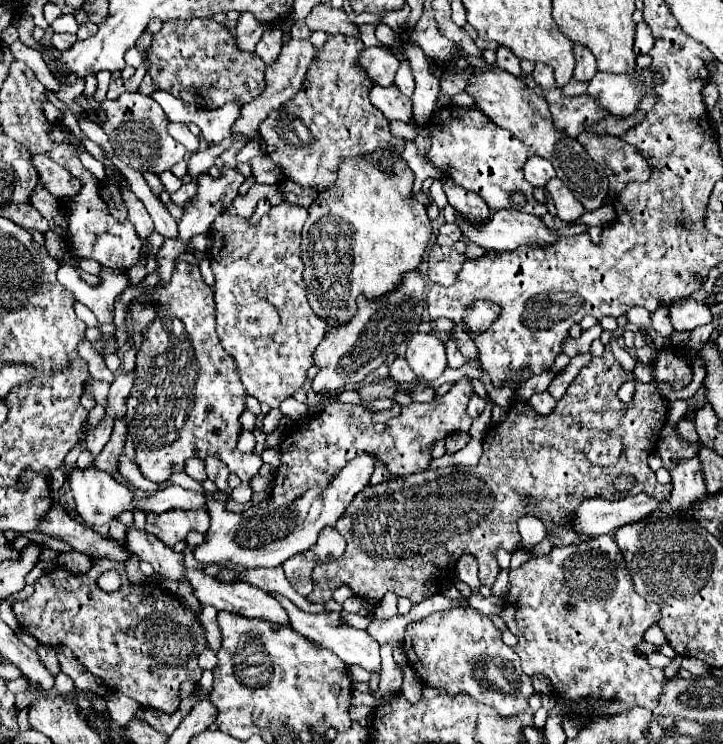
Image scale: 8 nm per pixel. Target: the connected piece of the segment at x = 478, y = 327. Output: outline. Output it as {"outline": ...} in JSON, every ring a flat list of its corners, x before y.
{"outline":[[473,302,465,310,465,322,471,326,473,332,483,332,489,328,491,320,499,316,499,306,493,302]]}

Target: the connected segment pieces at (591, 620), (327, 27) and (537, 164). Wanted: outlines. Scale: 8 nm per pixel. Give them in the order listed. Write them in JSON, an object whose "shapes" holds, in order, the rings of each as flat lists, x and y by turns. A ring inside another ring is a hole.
{"shapes":[[[595,536,579,544,557,546,549,554,531,558,517,570,511,570,509,584,509,598,505,600,505,608,499,616,517,636,517,644,513,646,513,650,521,658,521,668,529,676,547,676,557,696,569,700,580,698,583,708,577,709,574,716,604,717,619,714,637,704,647,708,657,706,665,676,663,670,653,670,647,664,647,658,639,654,639,644,643,642,647,628,659,622,659,606,643,600,643,596,635,592,635,584,631,584,627,564,623,560,623,554,619,554,619,546,615,544,613,536],[589,696,607,700,615,698,619,710,591,714,585,706,585,698]],[[317,4,311,14,305,18,305,24,311,30,323,30,331,36,335,34,347,34,347,36,359,36,359,30,355,24,349,22,347,14,343,10,333,8,331,4]],[[529,156,527,164,525,164,525,180,535,186,535,188,543,188,551,178,555,178,555,168,549,160,543,160,541,156]]]}

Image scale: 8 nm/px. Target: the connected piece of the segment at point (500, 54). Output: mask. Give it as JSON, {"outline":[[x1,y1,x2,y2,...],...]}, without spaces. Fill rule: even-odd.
{"outline":[[499,46,497,48,497,62,495,62,499,68,511,72,513,76,521,76,521,68,519,68,519,58,509,50,509,48,503,48]]}

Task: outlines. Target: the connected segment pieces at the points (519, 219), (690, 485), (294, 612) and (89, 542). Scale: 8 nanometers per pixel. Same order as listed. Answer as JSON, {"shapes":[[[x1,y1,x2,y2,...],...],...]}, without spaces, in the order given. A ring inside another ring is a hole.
{"shapes":[[[505,208,505,210,499,210,499,212,491,212,491,216,489,216,487,220,483,220,481,224,471,224,465,216,455,214,455,222,457,222,457,226,461,228,461,232,467,236,467,240,475,242,475,244,481,246,481,248,497,250,497,252,515,250,515,248,525,246,525,244,545,246,545,244,553,244,553,242,559,240,559,238,553,234,553,230,545,228,543,222,541,222,537,216,525,214,525,212,517,210,517,208]],[[697,456,689,460,679,460,669,472,671,472,671,482,673,482,669,504,673,510,683,510,691,502,707,496,703,474,701,474,701,462]],[[271,594,273,598,277,598,281,602,281,606,285,608,287,616,289,616,289,626,299,632,301,636,309,638,309,640,315,640,317,644,321,644,323,648,335,652,347,666,351,664,357,664,357,666,363,666,365,670,369,672,379,672,381,668,381,658,379,658,379,644,365,632,365,630,357,630,353,626,341,626,341,614,337,612,323,612,323,614,309,614,309,612,303,612,301,608,297,608,291,600,287,600,285,596,281,594]],[[61,504,51,506,47,516,39,524,39,532,65,540,71,544,73,550,83,552,91,558,109,558,121,564,125,564,131,558,131,554,125,550,125,546,119,540,111,536,103,536,93,528,87,528,79,520,71,518]]]}

